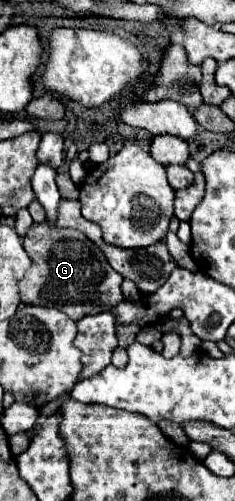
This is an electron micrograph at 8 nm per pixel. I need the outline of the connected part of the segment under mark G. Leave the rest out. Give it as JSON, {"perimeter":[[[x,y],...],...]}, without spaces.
{"perimeter":[[[34,224],[24,236],[24,250],[32,258],[30,272],[20,280],[20,298],[24,304],[58,308],[72,320],[112,312],[122,300],[122,276],[112,270],[100,246],[78,230],[54,230],[46,224]]]}

